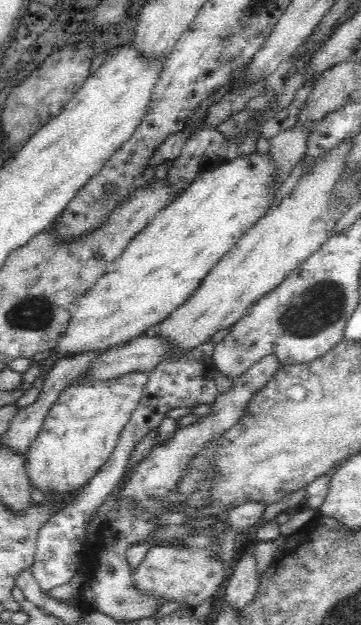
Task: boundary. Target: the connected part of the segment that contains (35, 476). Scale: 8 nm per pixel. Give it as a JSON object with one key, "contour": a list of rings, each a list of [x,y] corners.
{"contour":[[[143,371],[124,373],[105,381],[78,376],[65,387],[24,454],[30,486],[42,492],[56,492],[58,498],[84,488],[86,480],[92,480],[100,472],[118,444],[122,430],[137,410],[148,376]]]}

